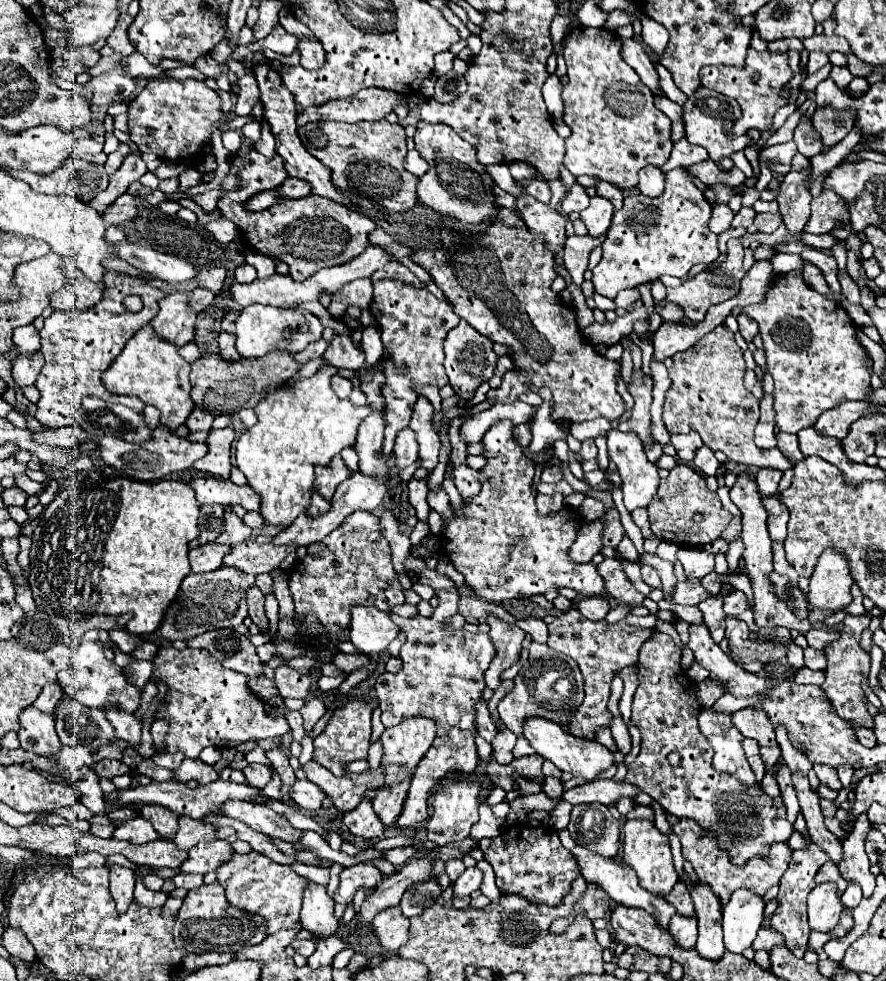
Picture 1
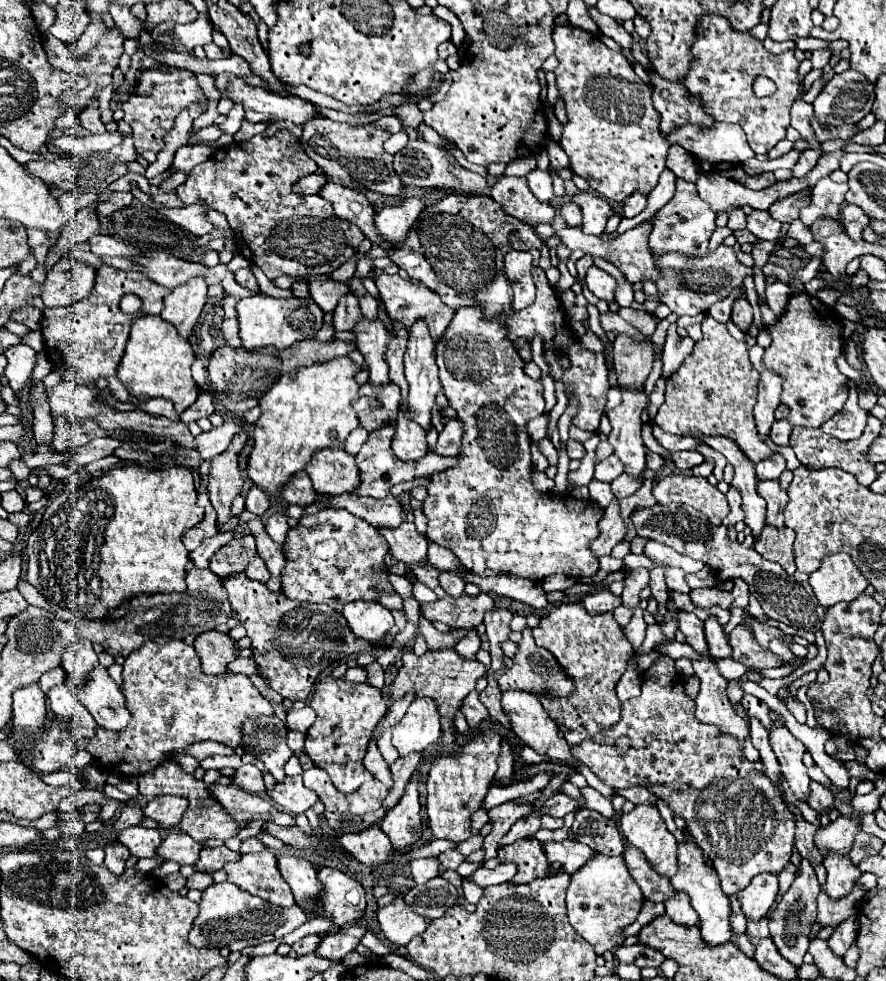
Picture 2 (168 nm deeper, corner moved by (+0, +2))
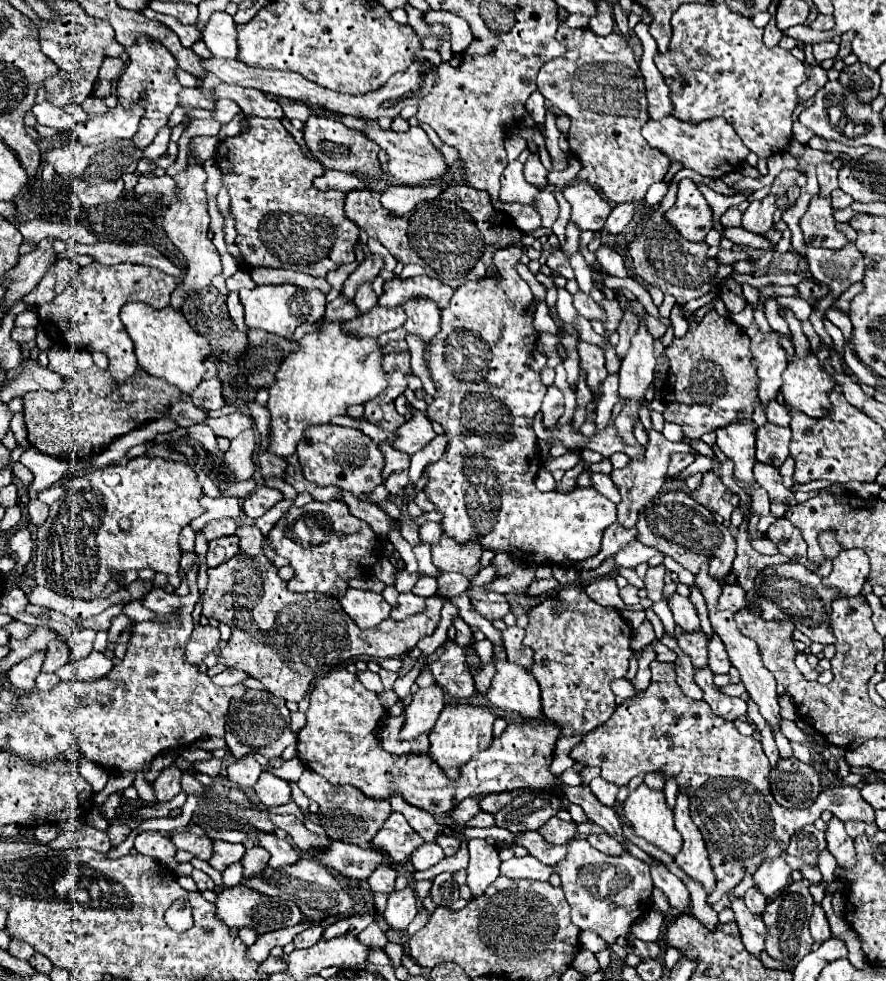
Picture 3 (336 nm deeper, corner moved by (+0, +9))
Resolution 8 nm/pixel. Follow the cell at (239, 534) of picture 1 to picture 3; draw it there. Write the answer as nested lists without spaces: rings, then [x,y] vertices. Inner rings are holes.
[[[251,429],[243,431],[231,441],[231,447],[225,453],[225,465],[233,471],[237,479],[251,479],[255,469],[251,461],[253,449],[255,449],[255,435]]]

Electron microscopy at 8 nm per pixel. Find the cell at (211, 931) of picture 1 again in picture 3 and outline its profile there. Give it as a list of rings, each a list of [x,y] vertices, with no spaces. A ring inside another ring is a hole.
[[[235,885],[235,887],[223,887],[219,893],[217,893],[217,901],[215,901],[215,907],[217,907],[217,917],[229,927],[229,929],[255,929],[257,935],[263,935],[263,933],[269,933],[269,931],[277,931],[277,929],[283,929],[283,927],[293,927],[297,923],[301,923],[301,911],[295,903],[291,901],[285,901],[281,897],[269,897],[269,895],[263,895],[255,889],[249,889],[245,885]]]

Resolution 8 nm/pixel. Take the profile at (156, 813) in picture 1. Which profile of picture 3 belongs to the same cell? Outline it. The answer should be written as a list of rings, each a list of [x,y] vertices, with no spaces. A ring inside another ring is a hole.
[[[171,765],[159,773],[159,777],[153,781],[155,797],[159,803],[171,801],[177,793],[181,793],[181,769]]]

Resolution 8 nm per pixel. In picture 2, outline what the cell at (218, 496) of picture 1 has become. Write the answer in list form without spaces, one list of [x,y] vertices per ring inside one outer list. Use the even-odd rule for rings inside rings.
[[[253,486],[253,488],[249,490],[249,494],[247,494],[247,510],[253,512],[253,514],[257,514],[257,516],[261,516],[261,514],[267,512],[269,506],[271,506],[269,496],[267,496],[261,488]]]

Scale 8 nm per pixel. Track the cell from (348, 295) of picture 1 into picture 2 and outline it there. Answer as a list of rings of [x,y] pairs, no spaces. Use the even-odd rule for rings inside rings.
[[[315,280],[309,284],[309,294],[311,300],[317,302],[317,306],[321,306],[323,312],[331,312],[335,310],[337,302],[341,296],[345,296],[349,292],[349,286],[343,282],[335,282],[335,280]]]

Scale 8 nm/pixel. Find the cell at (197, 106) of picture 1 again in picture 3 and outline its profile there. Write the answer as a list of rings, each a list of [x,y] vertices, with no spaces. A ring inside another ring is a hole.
[[[141,37],[137,41],[137,45],[127,47],[125,53],[129,57],[129,65],[125,67],[125,73],[119,77],[115,95],[119,99],[119,105],[125,107],[125,109],[129,109],[129,107],[133,107],[137,103],[145,109],[145,115],[139,121],[139,131],[133,137],[133,143],[139,149],[143,149],[153,141],[157,131],[167,125],[169,115],[179,105],[179,91],[183,87],[181,87],[181,83],[177,81],[177,75],[175,75],[177,61],[171,55],[171,51],[167,51],[161,43]]]

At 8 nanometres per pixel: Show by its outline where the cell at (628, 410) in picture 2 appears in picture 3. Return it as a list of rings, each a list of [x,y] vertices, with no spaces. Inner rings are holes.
[[[641,321],[641,327],[639,327],[637,335],[633,337],[631,347],[629,347],[627,355],[623,357],[621,369],[619,369],[619,375],[621,375],[619,395],[621,395],[623,403],[621,403],[621,413],[615,417],[615,427],[617,427],[617,433],[619,433],[619,437],[623,439],[625,445],[635,445],[637,443],[635,437],[633,437],[633,427],[639,423],[639,409],[645,403],[645,391],[655,379],[655,365],[657,365],[657,361],[655,361],[655,353],[653,353],[653,337]]]

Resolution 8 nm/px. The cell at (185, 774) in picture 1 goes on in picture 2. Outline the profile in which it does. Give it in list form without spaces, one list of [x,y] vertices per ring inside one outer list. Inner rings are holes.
[[[167,760],[165,764],[157,766],[157,770],[153,770],[151,774],[143,774],[139,778],[139,792],[141,796],[157,797],[161,795],[181,795],[189,800],[189,810],[185,810],[183,820],[181,820],[181,830],[185,834],[189,834],[195,842],[205,842],[209,838],[219,838],[219,840],[227,840],[231,836],[237,836],[237,832],[241,828],[247,826],[247,822],[237,822],[233,818],[229,818],[229,814],[225,814],[225,810],[221,810],[221,804],[215,798],[209,798],[209,786],[203,780],[197,780],[193,774],[185,774],[175,762]]]

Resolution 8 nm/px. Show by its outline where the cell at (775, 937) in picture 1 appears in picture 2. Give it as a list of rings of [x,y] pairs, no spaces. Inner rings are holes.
[[[761,918],[759,922],[747,922],[747,934],[751,938],[769,938],[767,918]]]

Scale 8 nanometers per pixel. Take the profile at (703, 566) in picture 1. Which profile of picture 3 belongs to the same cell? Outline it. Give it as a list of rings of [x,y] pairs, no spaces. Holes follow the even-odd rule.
[[[631,541],[623,551],[619,551],[615,555],[615,565],[621,567],[637,567],[639,563],[645,563],[647,559],[655,557],[655,555],[663,555],[659,549],[655,547],[645,547],[641,541]]]

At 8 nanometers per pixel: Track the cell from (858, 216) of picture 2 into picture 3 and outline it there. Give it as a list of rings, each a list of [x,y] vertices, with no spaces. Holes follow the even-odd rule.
[[[835,189],[831,199],[833,199],[833,209],[845,209],[845,207],[849,207],[853,203],[853,197],[847,195],[847,193],[843,193],[841,189]]]

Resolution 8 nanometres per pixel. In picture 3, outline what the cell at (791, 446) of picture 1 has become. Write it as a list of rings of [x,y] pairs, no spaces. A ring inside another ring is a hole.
[[[773,401],[765,407],[765,415],[767,415],[767,421],[773,423],[773,425],[779,425],[779,427],[789,427],[791,423],[791,415],[789,415],[789,409],[779,403],[779,401]]]

